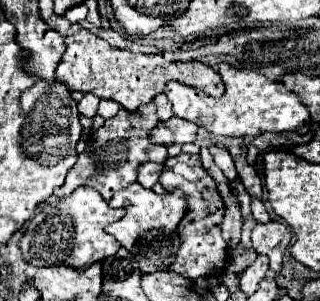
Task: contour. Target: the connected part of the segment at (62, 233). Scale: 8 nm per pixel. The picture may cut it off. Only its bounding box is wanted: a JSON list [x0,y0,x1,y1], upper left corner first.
[20,186,124,268]

